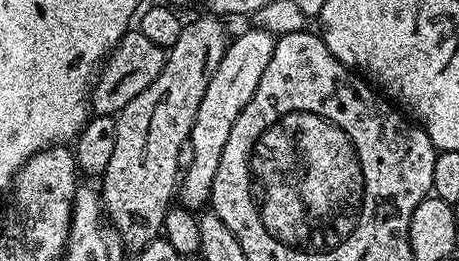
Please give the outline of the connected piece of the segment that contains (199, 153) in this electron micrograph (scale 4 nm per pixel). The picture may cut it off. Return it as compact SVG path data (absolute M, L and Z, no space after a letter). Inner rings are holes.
M247 30L228 41L225 56L221 56L221 64L217 64L217 72L213 72L209 88L205 88L205 97L194 107L195 119L189 139L193 160L186 163L177 190L186 209L199 212L210 203L217 164L221 164L221 152L225 152L225 143L229 140L229 132L233 132L233 124L237 124L237 116L241 116L245 104L249 104L249 100L253 100L253 92L257 92L257 84L269 64L269 56L273 56L275 40L276 35L267 30Z

